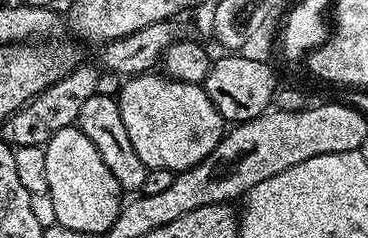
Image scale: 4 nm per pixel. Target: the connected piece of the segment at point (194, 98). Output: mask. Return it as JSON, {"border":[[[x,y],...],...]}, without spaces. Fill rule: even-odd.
{"border":[[[158,71],[140,73],[121,84],[122,90],[116,93],[120,119],[124,119],[128,139],[132,139],[132,147],[147,169],[167,169],[180,174],[200,163],[222,141],[222,116],[202,85],[173,81]]]}

